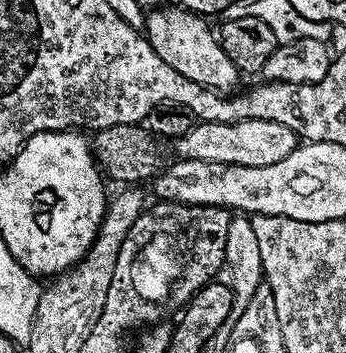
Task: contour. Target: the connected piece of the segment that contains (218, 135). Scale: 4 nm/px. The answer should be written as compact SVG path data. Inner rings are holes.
M247 119L235 123L202 121L194 123L187 135L172 142L180 160L210 161L243 167L267 167L271 163L279 163L279 159L287 159L287 155L291 155L291 151L295 151L298 144L298 135L291 131L291 127L283 127L283 123L267 119Z

